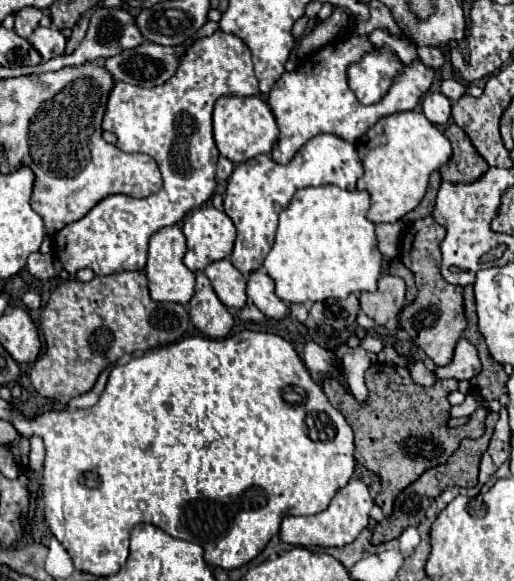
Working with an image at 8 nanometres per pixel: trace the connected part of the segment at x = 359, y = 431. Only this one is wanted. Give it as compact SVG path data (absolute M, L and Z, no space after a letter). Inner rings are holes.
M377 362L367 370L365 384L369 390L369 398L365 402L355 400L343 370L339 370L337 376L325 378L323 390L331 404L339 408L351 424L355 434L355 460L379 476L381 492L375 498L375 504L385 516L391 516L393 500L403 488L415 482L425 470L443 464L459 448L463 438L483 436L487 410L475 410L465 426L447 428L445 422L449 420L451 408L447 394L457 390L457 380L437 380L433 386L425 388L411 382L405 368L393 368Z

